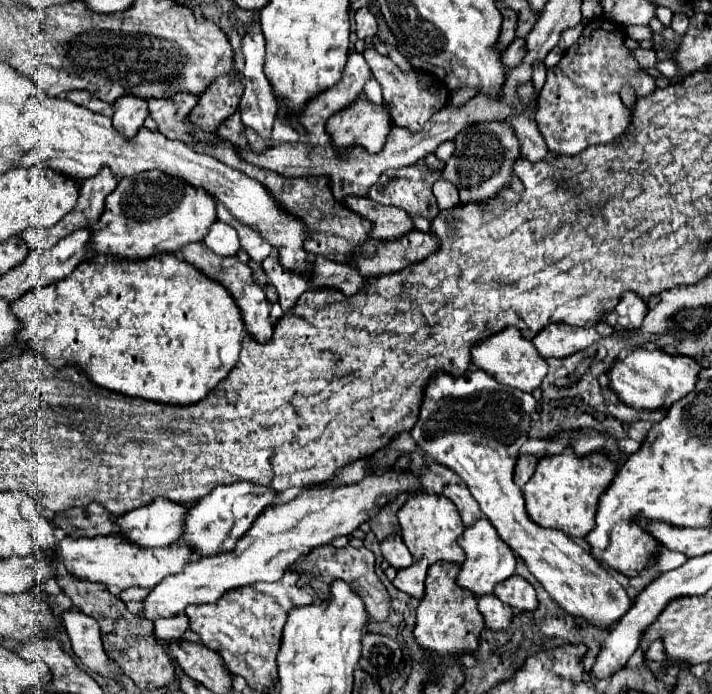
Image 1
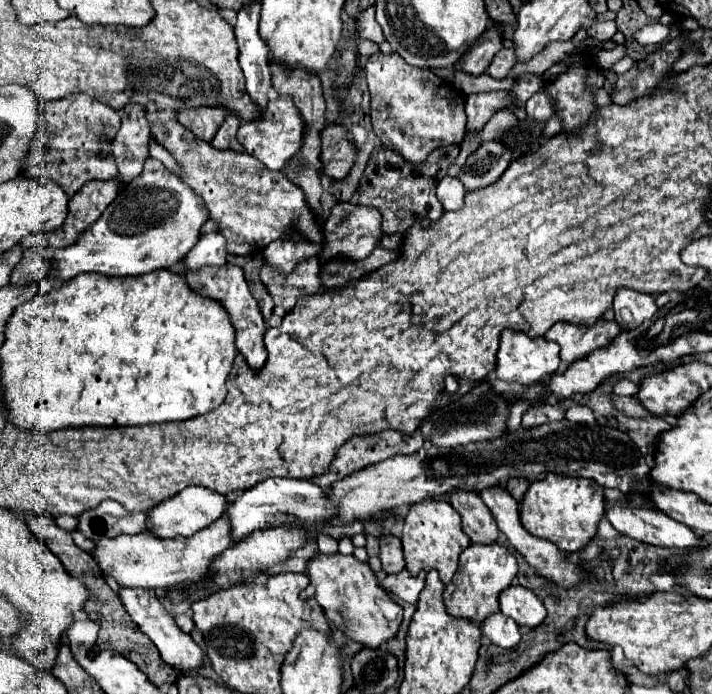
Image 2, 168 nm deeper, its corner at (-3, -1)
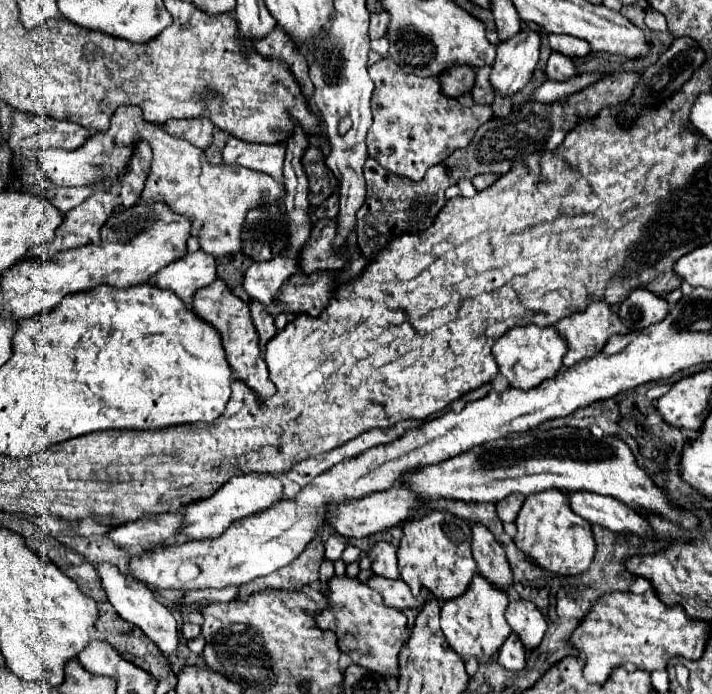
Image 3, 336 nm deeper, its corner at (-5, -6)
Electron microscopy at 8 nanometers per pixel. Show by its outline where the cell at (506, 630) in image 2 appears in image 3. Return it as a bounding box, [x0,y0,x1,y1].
[497,634,527,672]

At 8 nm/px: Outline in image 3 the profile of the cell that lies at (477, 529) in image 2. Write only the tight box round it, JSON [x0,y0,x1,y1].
[471,524,513,592]

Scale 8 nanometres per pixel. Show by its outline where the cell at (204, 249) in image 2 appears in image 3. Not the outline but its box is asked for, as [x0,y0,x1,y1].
[153,250,215,304]

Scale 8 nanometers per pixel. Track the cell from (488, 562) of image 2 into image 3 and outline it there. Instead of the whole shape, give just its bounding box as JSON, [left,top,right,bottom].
[441,574,511,664]

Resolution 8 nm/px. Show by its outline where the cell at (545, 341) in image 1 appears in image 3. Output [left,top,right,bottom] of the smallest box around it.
[555,302,629,366]

